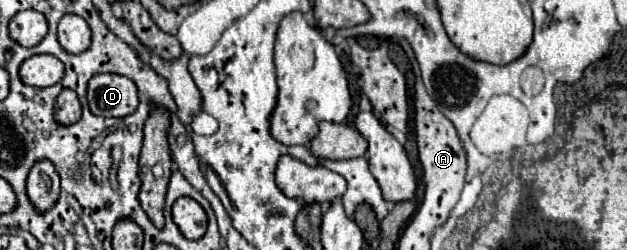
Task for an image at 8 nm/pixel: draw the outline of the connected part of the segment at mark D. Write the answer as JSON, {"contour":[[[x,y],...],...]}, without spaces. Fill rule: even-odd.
{"contour":[[[101,73],[89,81],[87,99],[91,113],[101,117],[127,117],[139,105],[137,87],[129,77]]]}

